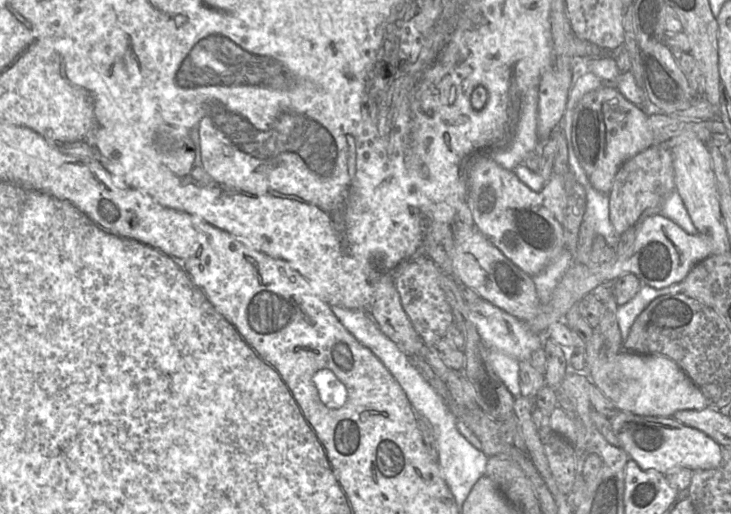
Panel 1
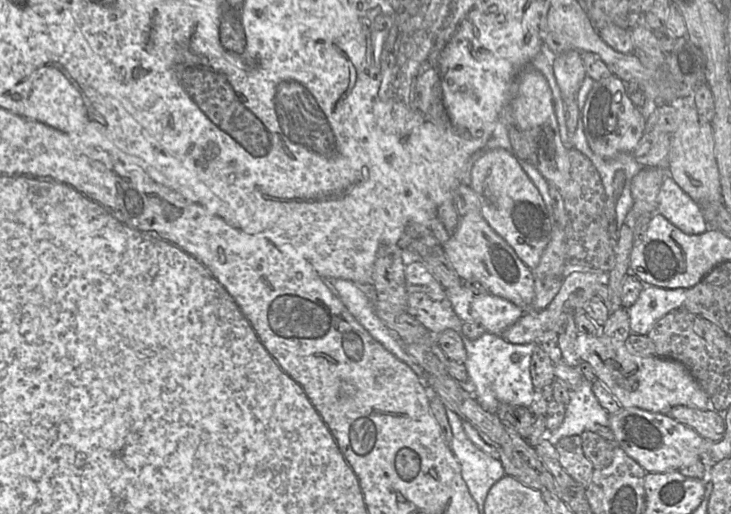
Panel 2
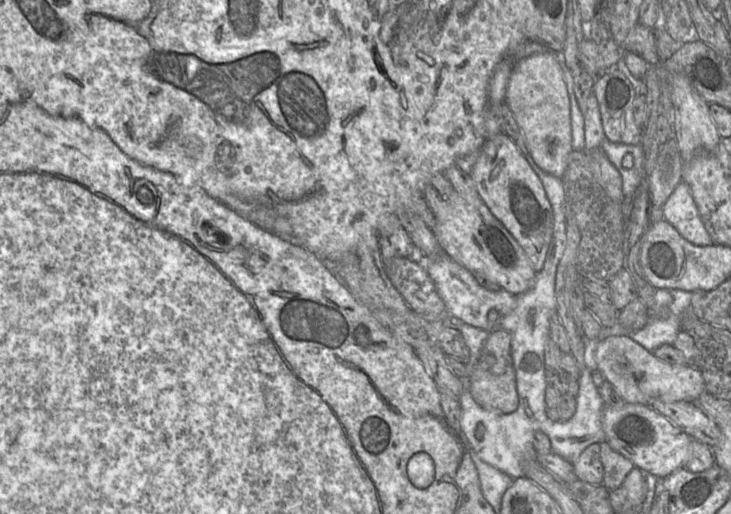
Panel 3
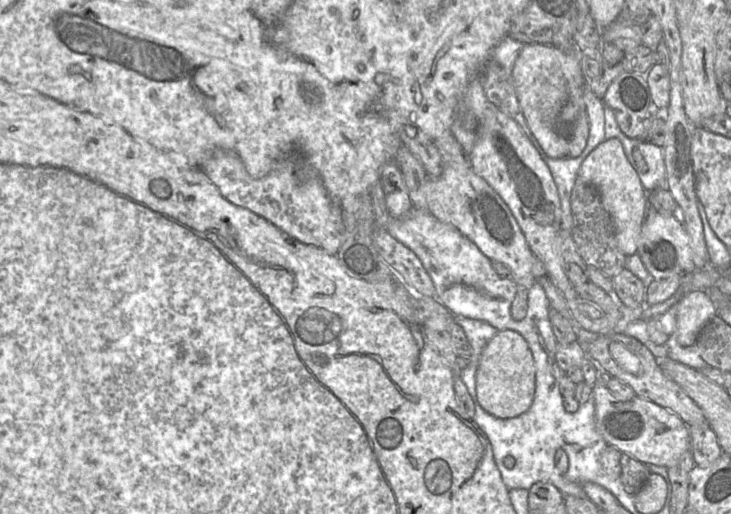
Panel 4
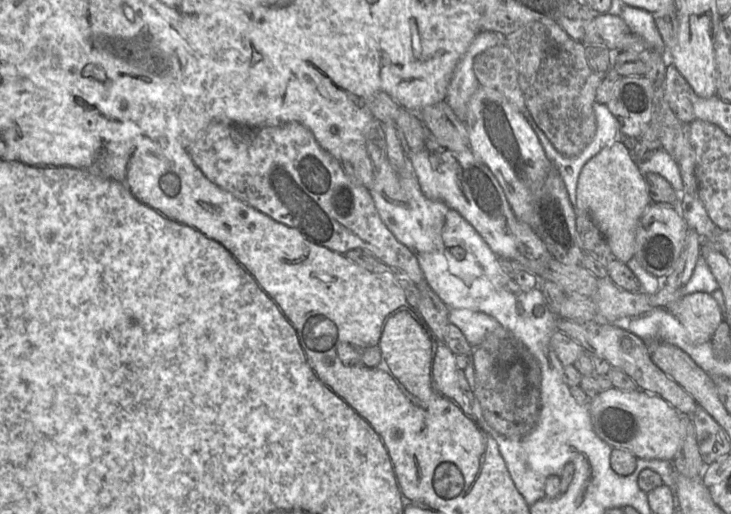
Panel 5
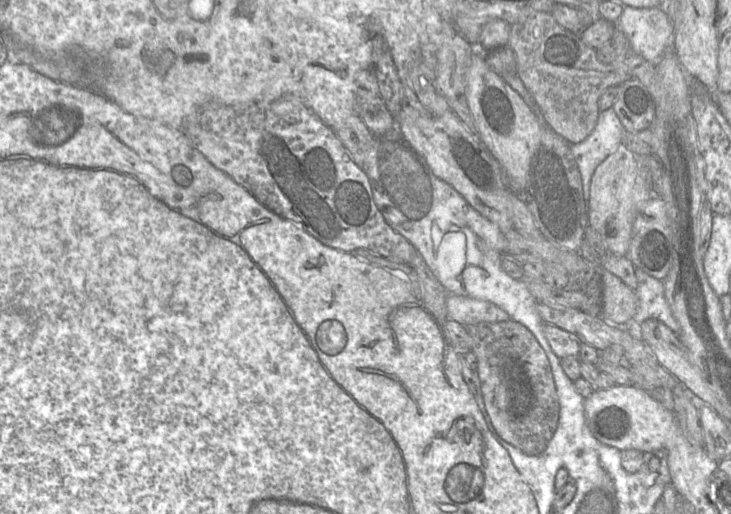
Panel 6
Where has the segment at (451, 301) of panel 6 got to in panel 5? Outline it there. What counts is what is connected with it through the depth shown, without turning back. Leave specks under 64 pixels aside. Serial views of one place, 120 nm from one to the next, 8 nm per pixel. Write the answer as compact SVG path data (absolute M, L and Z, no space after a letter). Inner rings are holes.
M450 309L449 321L462 331L471 347L501 326L494 317L470 309Z

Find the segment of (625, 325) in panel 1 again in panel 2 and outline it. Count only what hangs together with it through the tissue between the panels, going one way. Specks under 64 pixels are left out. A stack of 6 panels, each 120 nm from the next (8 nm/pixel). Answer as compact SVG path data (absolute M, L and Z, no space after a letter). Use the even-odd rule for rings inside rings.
M645 286L636 302L627 309L631 332L647 336L660 318L684 306L686 290Z

